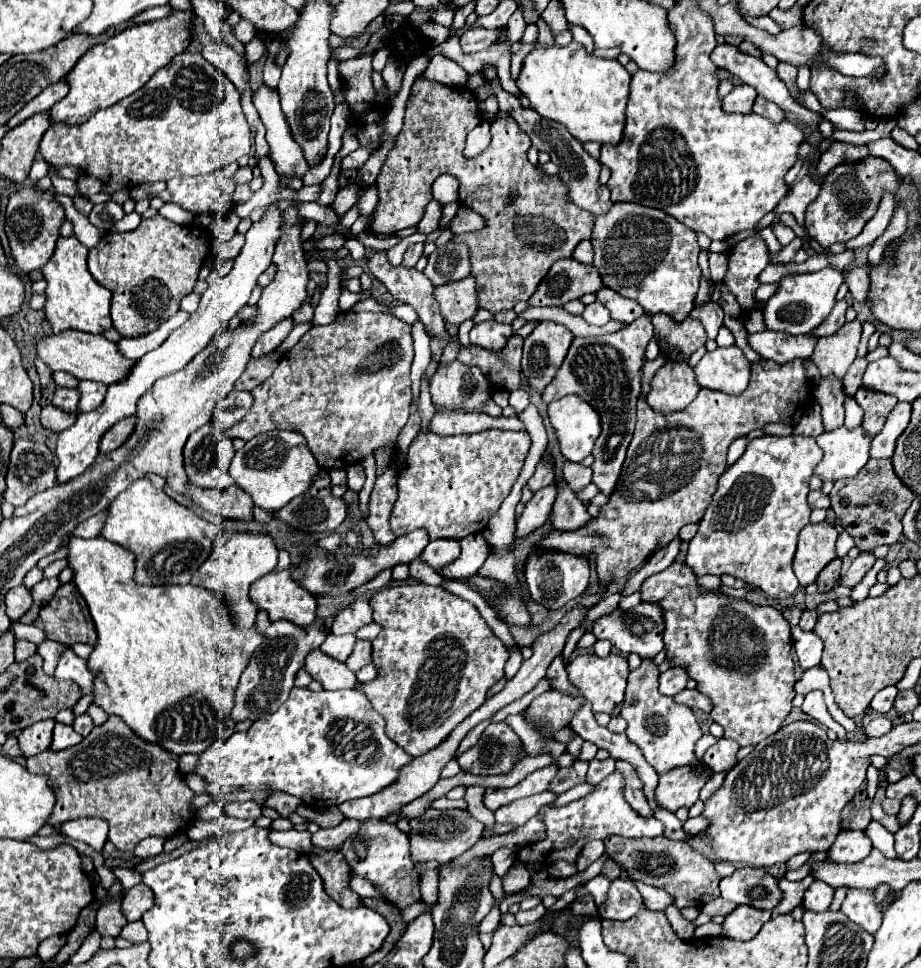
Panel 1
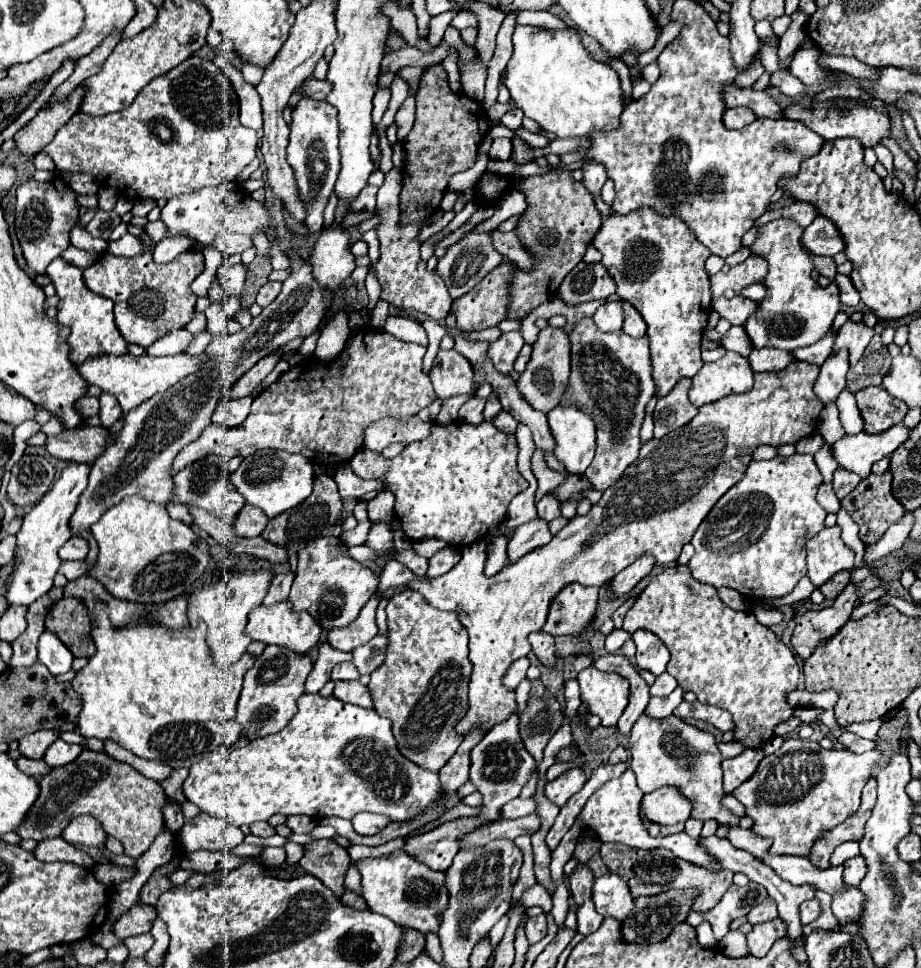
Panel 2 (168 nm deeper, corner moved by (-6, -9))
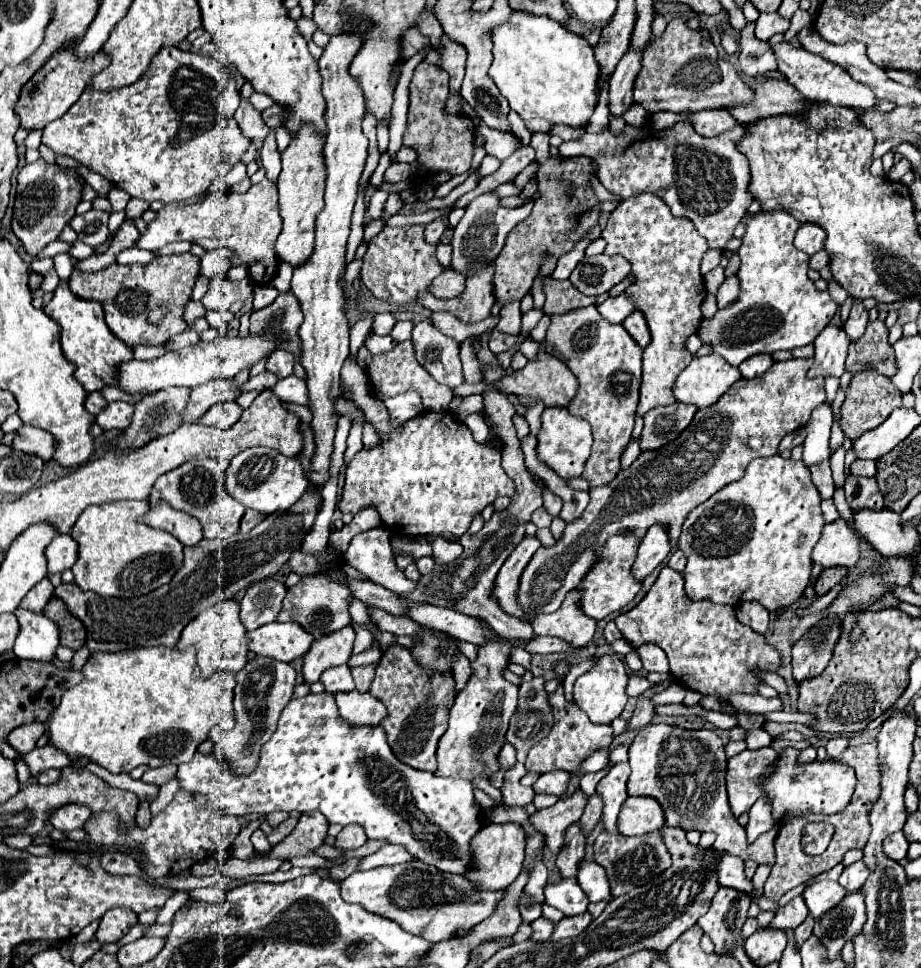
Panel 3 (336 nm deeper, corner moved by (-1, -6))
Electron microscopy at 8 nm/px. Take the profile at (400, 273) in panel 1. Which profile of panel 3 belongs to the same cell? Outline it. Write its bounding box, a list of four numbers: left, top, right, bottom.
[362,227,444,303]

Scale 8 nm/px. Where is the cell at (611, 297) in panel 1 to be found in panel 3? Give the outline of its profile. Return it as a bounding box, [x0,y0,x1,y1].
[622,311,650,349]

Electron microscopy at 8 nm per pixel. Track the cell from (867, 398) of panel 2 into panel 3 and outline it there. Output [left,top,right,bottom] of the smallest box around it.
[840,369,902,439]

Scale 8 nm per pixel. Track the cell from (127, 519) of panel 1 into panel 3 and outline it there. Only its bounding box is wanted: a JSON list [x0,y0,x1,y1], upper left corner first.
[70,501,184,597]

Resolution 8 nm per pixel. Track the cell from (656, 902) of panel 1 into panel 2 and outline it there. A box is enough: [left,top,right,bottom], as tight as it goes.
[687,882,767,940]

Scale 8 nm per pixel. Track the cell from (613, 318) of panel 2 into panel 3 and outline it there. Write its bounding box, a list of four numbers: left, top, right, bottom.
[598,293,636,323]

